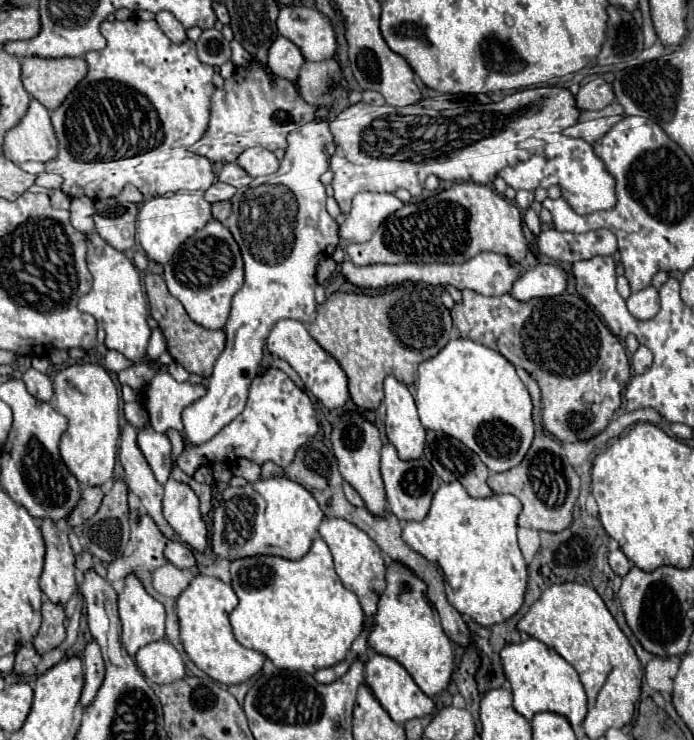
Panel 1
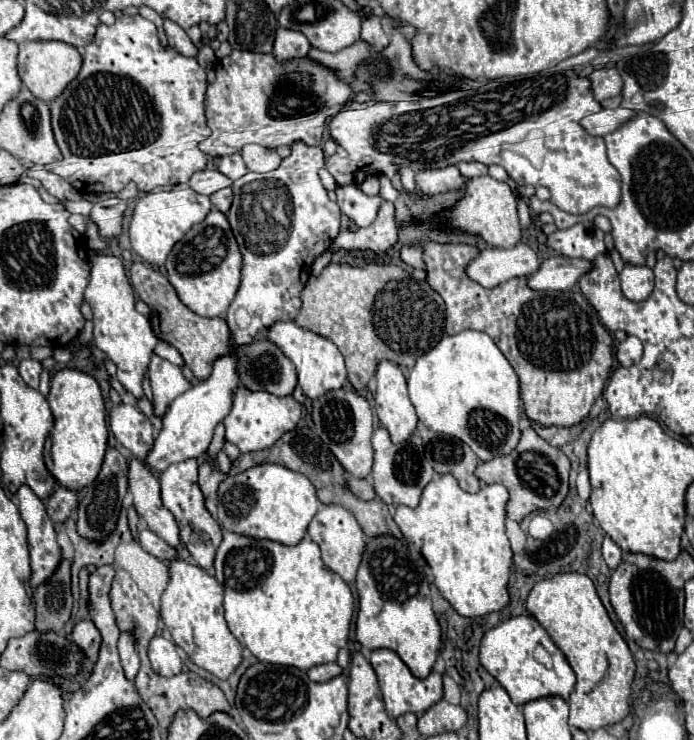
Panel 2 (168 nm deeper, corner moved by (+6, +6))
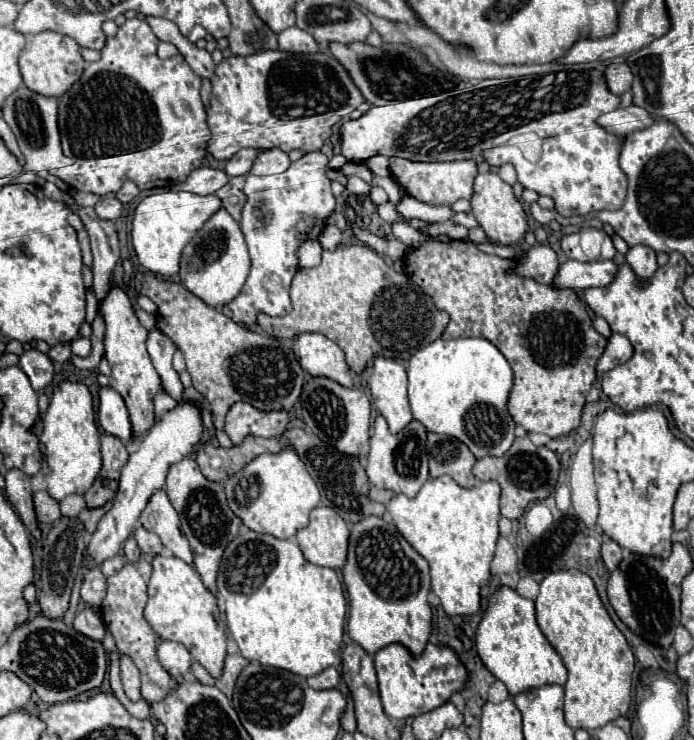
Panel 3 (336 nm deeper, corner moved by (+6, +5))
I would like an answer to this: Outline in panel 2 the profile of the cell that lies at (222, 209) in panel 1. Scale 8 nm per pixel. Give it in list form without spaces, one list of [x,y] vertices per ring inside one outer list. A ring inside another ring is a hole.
[[[222,188],[222,190],[214,192],[210,196],[210,200],[212,200],[214,208],[218,208],[222,214],[226,214],[228,208],[230,208],[230,202],[232,202],[232,190],[230,188]]]

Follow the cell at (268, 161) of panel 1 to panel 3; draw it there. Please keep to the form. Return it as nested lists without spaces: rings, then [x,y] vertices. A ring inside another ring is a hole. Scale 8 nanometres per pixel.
[[[268,149],[258,155],[250,173],[252,175],[274,175],[274,173],[284,173],[288,167],[290,167],[290,159],[284,151]]]

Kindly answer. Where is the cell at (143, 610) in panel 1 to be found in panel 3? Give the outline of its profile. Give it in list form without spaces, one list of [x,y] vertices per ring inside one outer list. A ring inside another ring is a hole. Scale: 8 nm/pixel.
[[[122,655],[120,657],[120,669],[122,669],[122,683],[124,683],[126,697],[130,701],[142,699],[142,695],[140,695],[140,675],[138,675],[138,667],[134,667],[134,663],[130,663],[130,659],[126,659]]]

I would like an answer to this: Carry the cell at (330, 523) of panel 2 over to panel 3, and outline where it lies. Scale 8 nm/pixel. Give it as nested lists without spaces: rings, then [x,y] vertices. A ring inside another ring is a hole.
[[[316,507],[306,527],[298,529],[296,541],[308,563],[340,569],[346,563],[346,539],[350,537],[344,519],[330,507]]]

